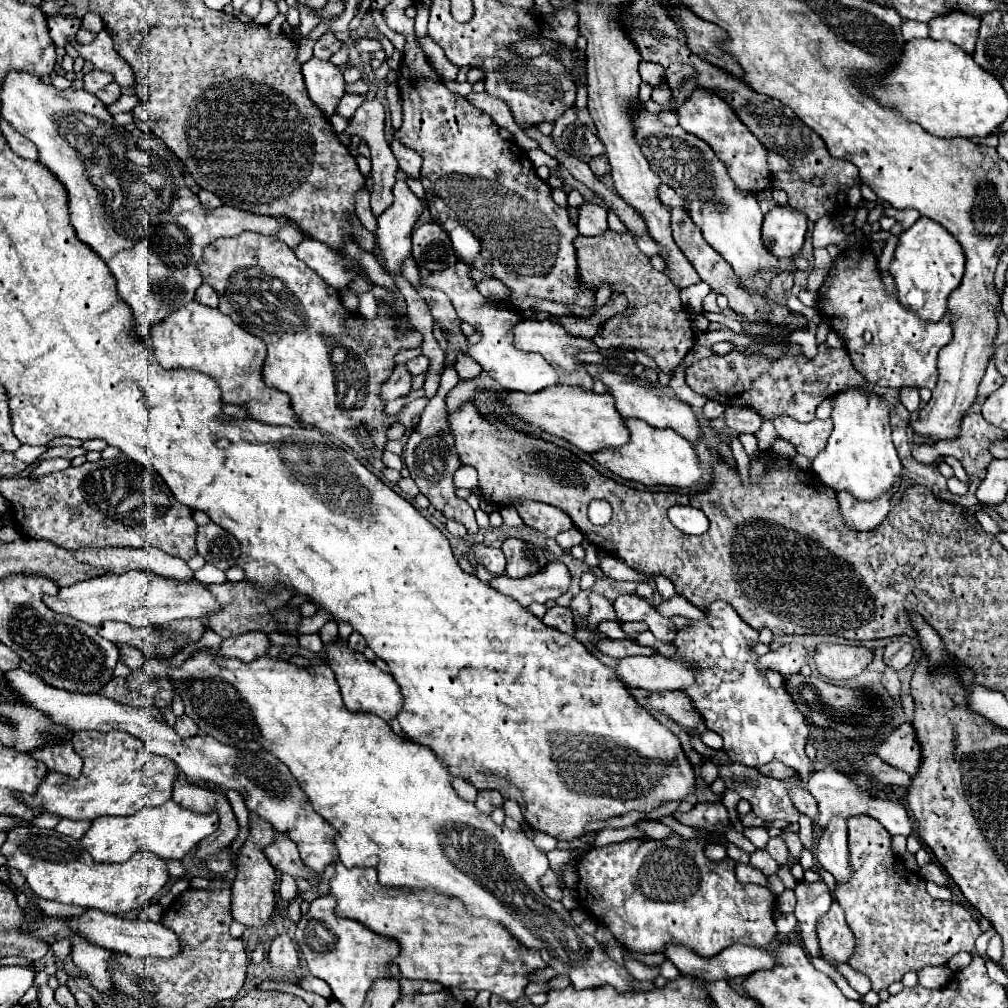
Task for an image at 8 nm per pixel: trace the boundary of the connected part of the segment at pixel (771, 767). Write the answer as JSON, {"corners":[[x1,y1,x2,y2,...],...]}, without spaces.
{"corners":[[773,761,773,763,769,763,769,765,763,765,763,767,759,767,759,771,761,773,765,773,765,775,769,775,769,777,775,777,775,779,795,779,795,777,799,777,799,773,797,771,793,771,791,767,787,767,787,765,783,765,783,763,777,763,777,761]]}

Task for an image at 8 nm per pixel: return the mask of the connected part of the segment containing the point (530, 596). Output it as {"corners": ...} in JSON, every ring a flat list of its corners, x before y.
{"corners":[[551,561,545,565,543,571,535,575,527,575,521,579,499,575,499,577,493,577,489,585,499,593,513,597,523,607,527,607,535,601,545,603,549,599,557,599,569,589,569,583,571,583,571,575,567,565,561,561]]}

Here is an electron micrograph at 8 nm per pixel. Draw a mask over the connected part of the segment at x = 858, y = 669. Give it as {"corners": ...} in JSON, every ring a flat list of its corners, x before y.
{"corners":[[821,643,815,651,817,671,829,681,847,681,859,677,863,669,873,661,873,651,859,645]]}

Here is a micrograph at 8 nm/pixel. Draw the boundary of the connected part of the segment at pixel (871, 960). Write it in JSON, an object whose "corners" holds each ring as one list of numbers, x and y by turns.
{"corners":[[857,815,857,817,849,817,847,819,849,823,849,861,851,861,851,879,847,883,835,883,835,901,843,907,845,911,845,919,849,923,849,929,855,937,855,949,853,949,853,955,849,957,849,965,861,973,865,973,871,983,873,983,873,991,881,991,881,989,887,989,893,981,901,981,901,977,907,973,907,971,919,971,927,965,945,965,955,953,959,951,969,951,969,953,975,953,975,939,981,935,981,929,979,929,979,923,971,917,971,913,967,909,963,909,959,903,953,903,953,901,937,901,933,899,927,891,925,891,925,879,917,873,911,873,911,871,905,871,905,865,901,861,895,861,895,853,891,851,891,835,889,831,877,821,877,819,871,819,867,815]]}

